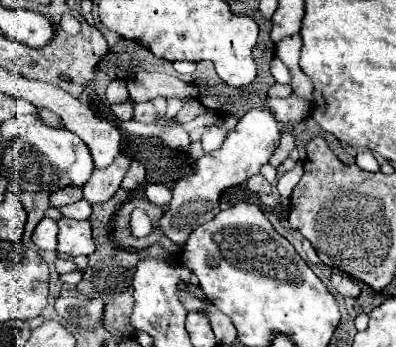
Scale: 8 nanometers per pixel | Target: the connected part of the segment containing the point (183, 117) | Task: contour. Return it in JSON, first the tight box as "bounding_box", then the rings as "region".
{"bounding_box":[176,100,207,123],"region":[[[190,100],[184,104],[184,108],[176,115],[176,119],[180,123],[186,123],[205,111],[207,111],[207,109],[201,103],[196,100]]]}

